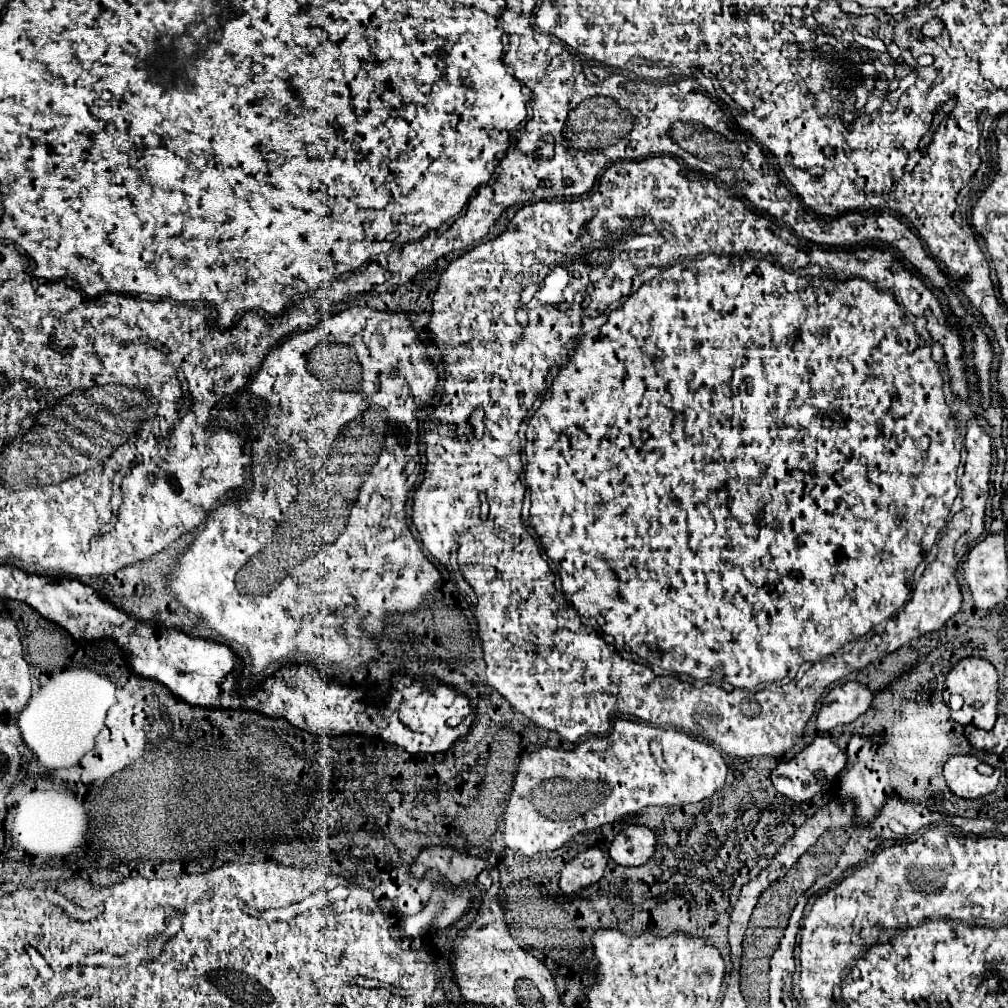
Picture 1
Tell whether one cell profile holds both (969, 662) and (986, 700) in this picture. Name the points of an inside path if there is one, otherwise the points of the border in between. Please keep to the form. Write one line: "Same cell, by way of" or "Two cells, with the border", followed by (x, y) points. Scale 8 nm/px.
Same cell, by way of (981, 681)

